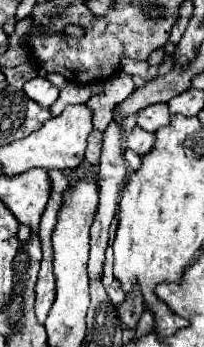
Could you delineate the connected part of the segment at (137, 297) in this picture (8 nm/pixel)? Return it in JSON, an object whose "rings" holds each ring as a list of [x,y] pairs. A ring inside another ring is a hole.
{"rings":[[[134,287],[134,291],[128,293],[126,299],[118,305],[118,315],[120,315],[122,323],[126,323],[132,329],[132,327],[136,327],[142,311],[144,311],[144,297],[142,297],[140,287]]]}

